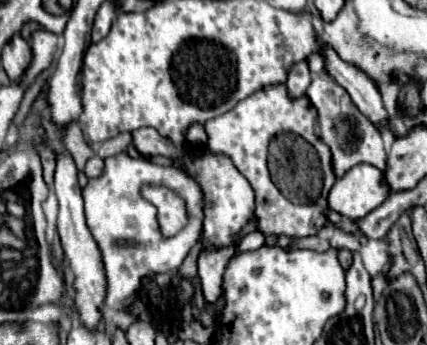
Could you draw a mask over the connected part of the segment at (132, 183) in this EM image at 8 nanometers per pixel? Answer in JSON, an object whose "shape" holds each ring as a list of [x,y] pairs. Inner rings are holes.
{"shape":[[[120,153],[106,159],[104,175],[98,179],[90,179],[88,185],[82,189],[82,197],[86,225],[100,247],[106,271],[106,305],[118,311],[124,311],[130,305],[130,297],[136,295],[142,277],[150,277],[152,273],[166,273],[168,269],[178,269],[188,251],[198,243],[202,229],[202,193],[198,185],[194,185],[194,181],[190,181],[190,177],[186,177],[186,173],[182,173],[182,169],[178,167],[160,167],[144,159],[132,159],[130,155]],[[144,183],[170,185],[170,189],[182,193],[182,197],[186,199],[190,223],[178,235],[168,239],[160,235],[156,209],[140,195],[140,185]],[[118,239],[134,239],[140,243],[140,247],[118,247]]]}

